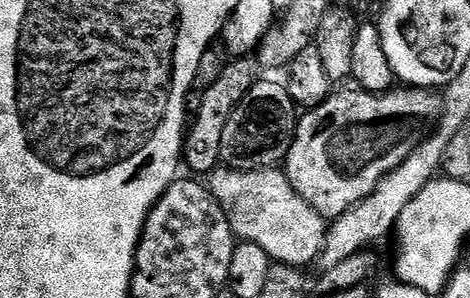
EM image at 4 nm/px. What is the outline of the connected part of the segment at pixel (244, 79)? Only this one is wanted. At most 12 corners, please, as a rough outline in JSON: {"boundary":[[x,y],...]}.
{"boundary":[[238,57],[202,95],[182,159],[209,173],[222,158],[224,125],[260,71]]}

